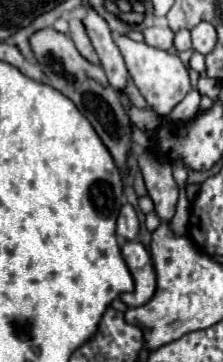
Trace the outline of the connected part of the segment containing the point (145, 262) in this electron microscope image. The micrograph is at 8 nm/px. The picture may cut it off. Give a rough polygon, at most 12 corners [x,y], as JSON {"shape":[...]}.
{"shape":[[126,242],[122,256],[134,278],[128,306],[144,306],[156,292],[156,272],[140,242]]}

